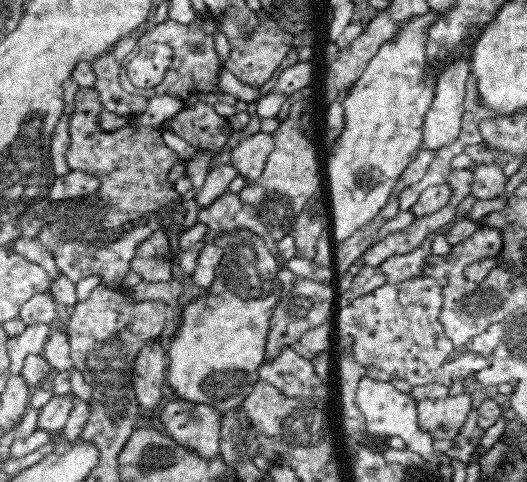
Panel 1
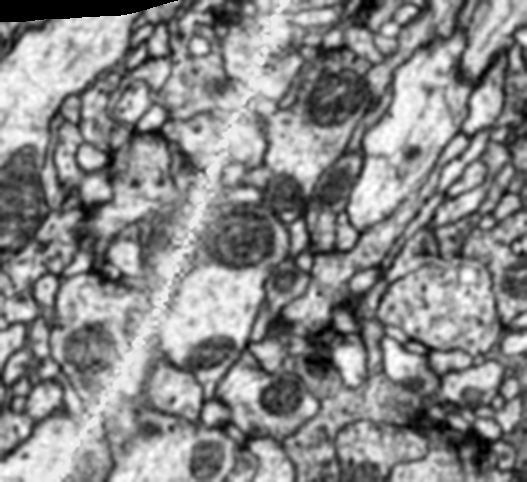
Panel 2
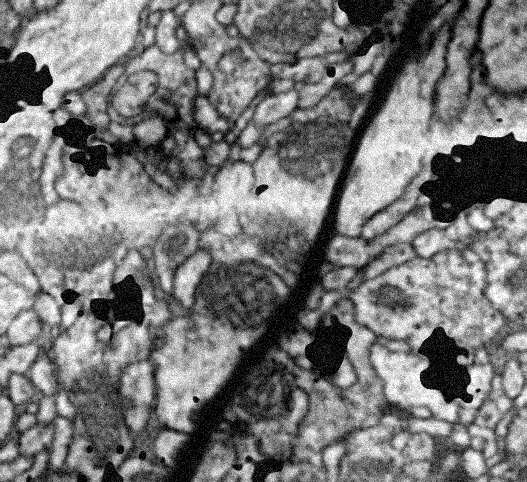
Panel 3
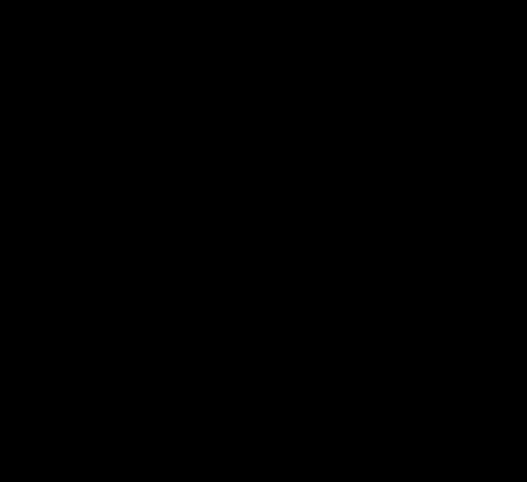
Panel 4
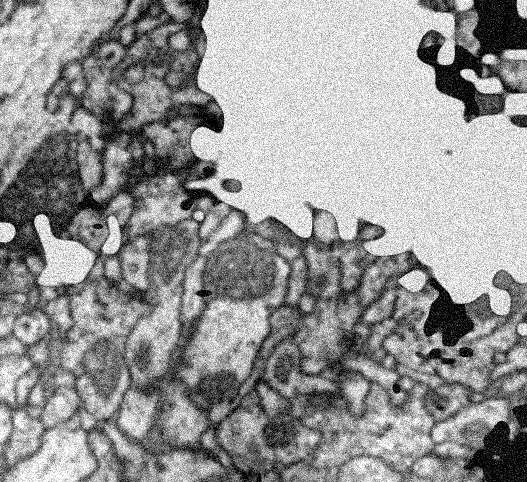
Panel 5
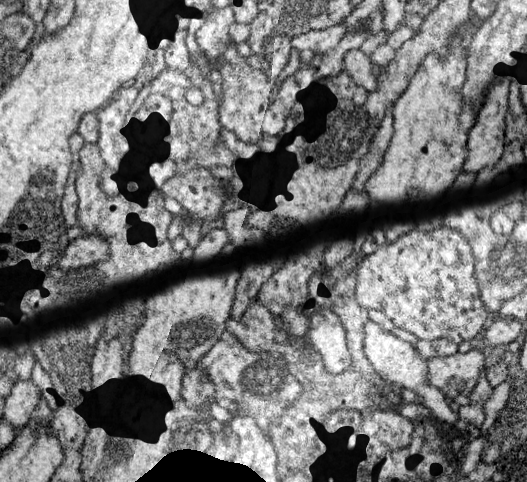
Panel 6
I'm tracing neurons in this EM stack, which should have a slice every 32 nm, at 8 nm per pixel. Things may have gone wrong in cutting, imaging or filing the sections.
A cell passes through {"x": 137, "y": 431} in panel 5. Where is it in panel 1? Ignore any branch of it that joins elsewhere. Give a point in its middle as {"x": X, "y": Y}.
{"x": 149, "y": 371}

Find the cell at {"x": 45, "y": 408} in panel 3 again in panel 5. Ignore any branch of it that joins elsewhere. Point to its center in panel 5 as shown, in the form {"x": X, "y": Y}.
{"x": 62, "y": 378}

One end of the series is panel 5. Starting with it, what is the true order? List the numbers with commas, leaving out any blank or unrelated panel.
5, 2, 6, 1, 3

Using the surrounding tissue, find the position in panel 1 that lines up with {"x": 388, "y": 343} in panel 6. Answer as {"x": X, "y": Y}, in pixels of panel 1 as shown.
{"x": 380, "y": 392}

